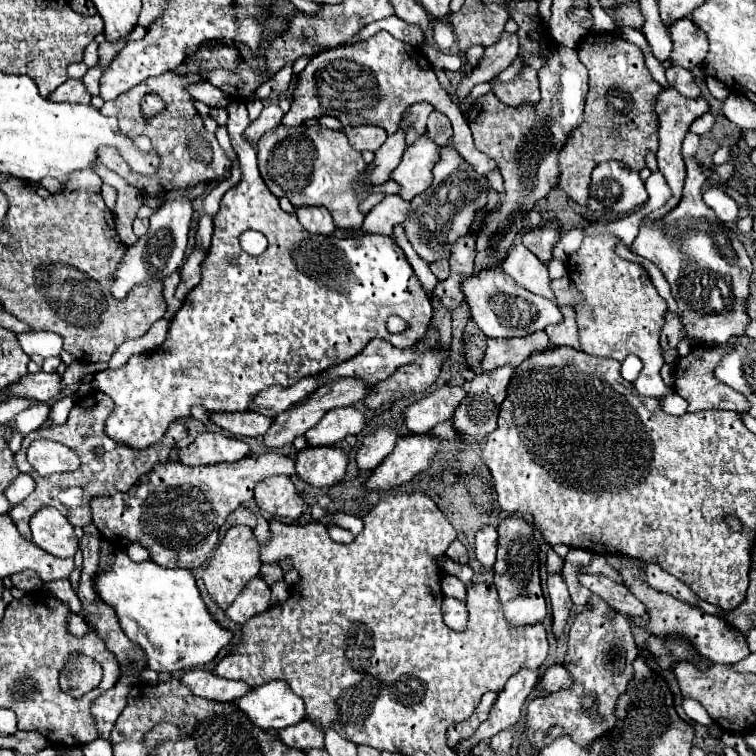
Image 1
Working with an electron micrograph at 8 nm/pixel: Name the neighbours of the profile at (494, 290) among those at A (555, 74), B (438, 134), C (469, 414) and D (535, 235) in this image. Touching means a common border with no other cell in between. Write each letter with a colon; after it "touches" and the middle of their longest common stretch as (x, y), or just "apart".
A: touches (484, 269)
B: apart
C: apart
D: apart

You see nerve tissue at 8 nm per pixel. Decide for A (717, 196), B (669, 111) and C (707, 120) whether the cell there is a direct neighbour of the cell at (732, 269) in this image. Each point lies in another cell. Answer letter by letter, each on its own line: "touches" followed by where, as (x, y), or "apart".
A: touches (713, 210)
B: touches (683, 183)
C: touches (695, 132)

